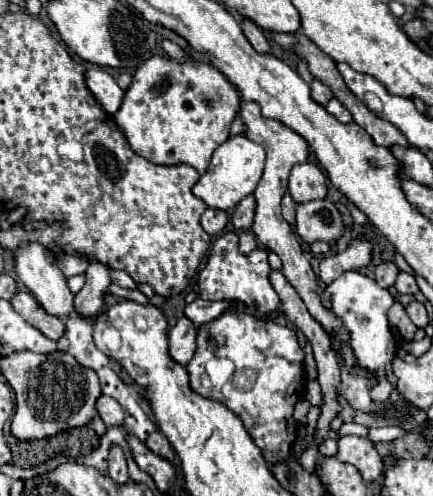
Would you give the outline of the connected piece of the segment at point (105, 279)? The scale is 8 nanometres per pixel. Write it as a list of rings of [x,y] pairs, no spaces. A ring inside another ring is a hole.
[[[90,260],[88,270],[86,270],[86,284],[84,288],[76,294],[74,306],[82,316],[96,316],[98,312],[104,310],[104,294],[106,288],[110,286],[110,274],[108,266],[100,264],[98,260]]]

